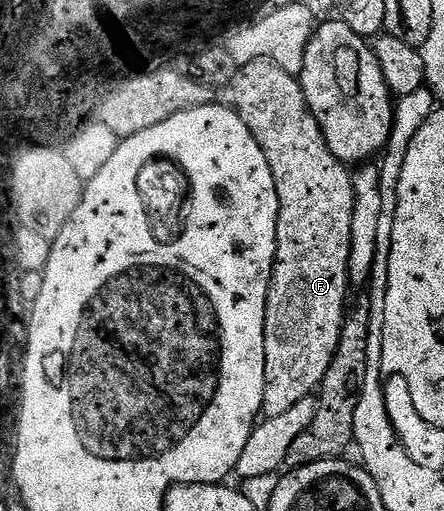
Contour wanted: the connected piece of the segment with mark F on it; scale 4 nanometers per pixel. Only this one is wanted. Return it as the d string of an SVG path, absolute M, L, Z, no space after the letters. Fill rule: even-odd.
M258 58L238 67L229 89L234 93L234 109L242 117L244 124L248 124L252 136L256 136L272 168L280 200L278 247L264 322L266 387L262 405L262 414L266 418L275 418L288 412L288 408L295 404L300 404L300 400L311 397L321 387L332 364L332 356L340 344L342 326L346 323L348 313L346 293L351 293L352 290L348 256L352 240L354 179L347 163L340 161L330 151L324 132L302 91L302 83L295 75L284 72L284 68L274 62Z

